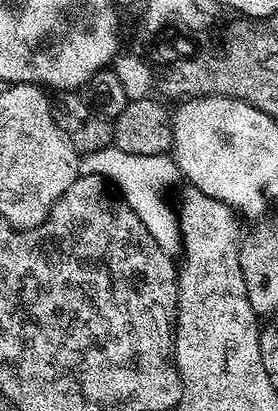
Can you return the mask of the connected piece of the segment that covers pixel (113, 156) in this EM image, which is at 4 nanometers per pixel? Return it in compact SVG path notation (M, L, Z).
M113 147L101 149L96 153L98 157L94 157L94 161L90 161L90 169L98 169L97 176L105 177L119 194L126 193L122 194L126 205L132 211L136 211L140 223L144 223L144 227L148 227L148 235L152 235L152 239L156 239L156 247L160 247L160 251L164 251L172 259L177 258L182 251L178 215L175 206L166 202L166 192L169 191L170 184L176 179L179 180L180 177L173 156L165 153L128 155L128 151L120 151Z

